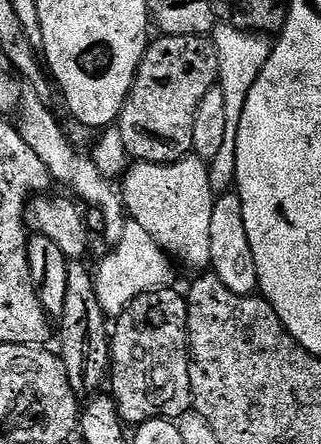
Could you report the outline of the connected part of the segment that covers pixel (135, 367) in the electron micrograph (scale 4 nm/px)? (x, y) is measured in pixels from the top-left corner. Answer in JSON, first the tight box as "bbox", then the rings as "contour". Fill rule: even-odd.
{"bbox":[109,287,192,426],"contour":[[[175,287],[158,289],[133,299],[114,322],[109,337],[109,393],[118,403],[121,419],[128,426],[178,419],[192,408],[187,298],[177,290]]]}

